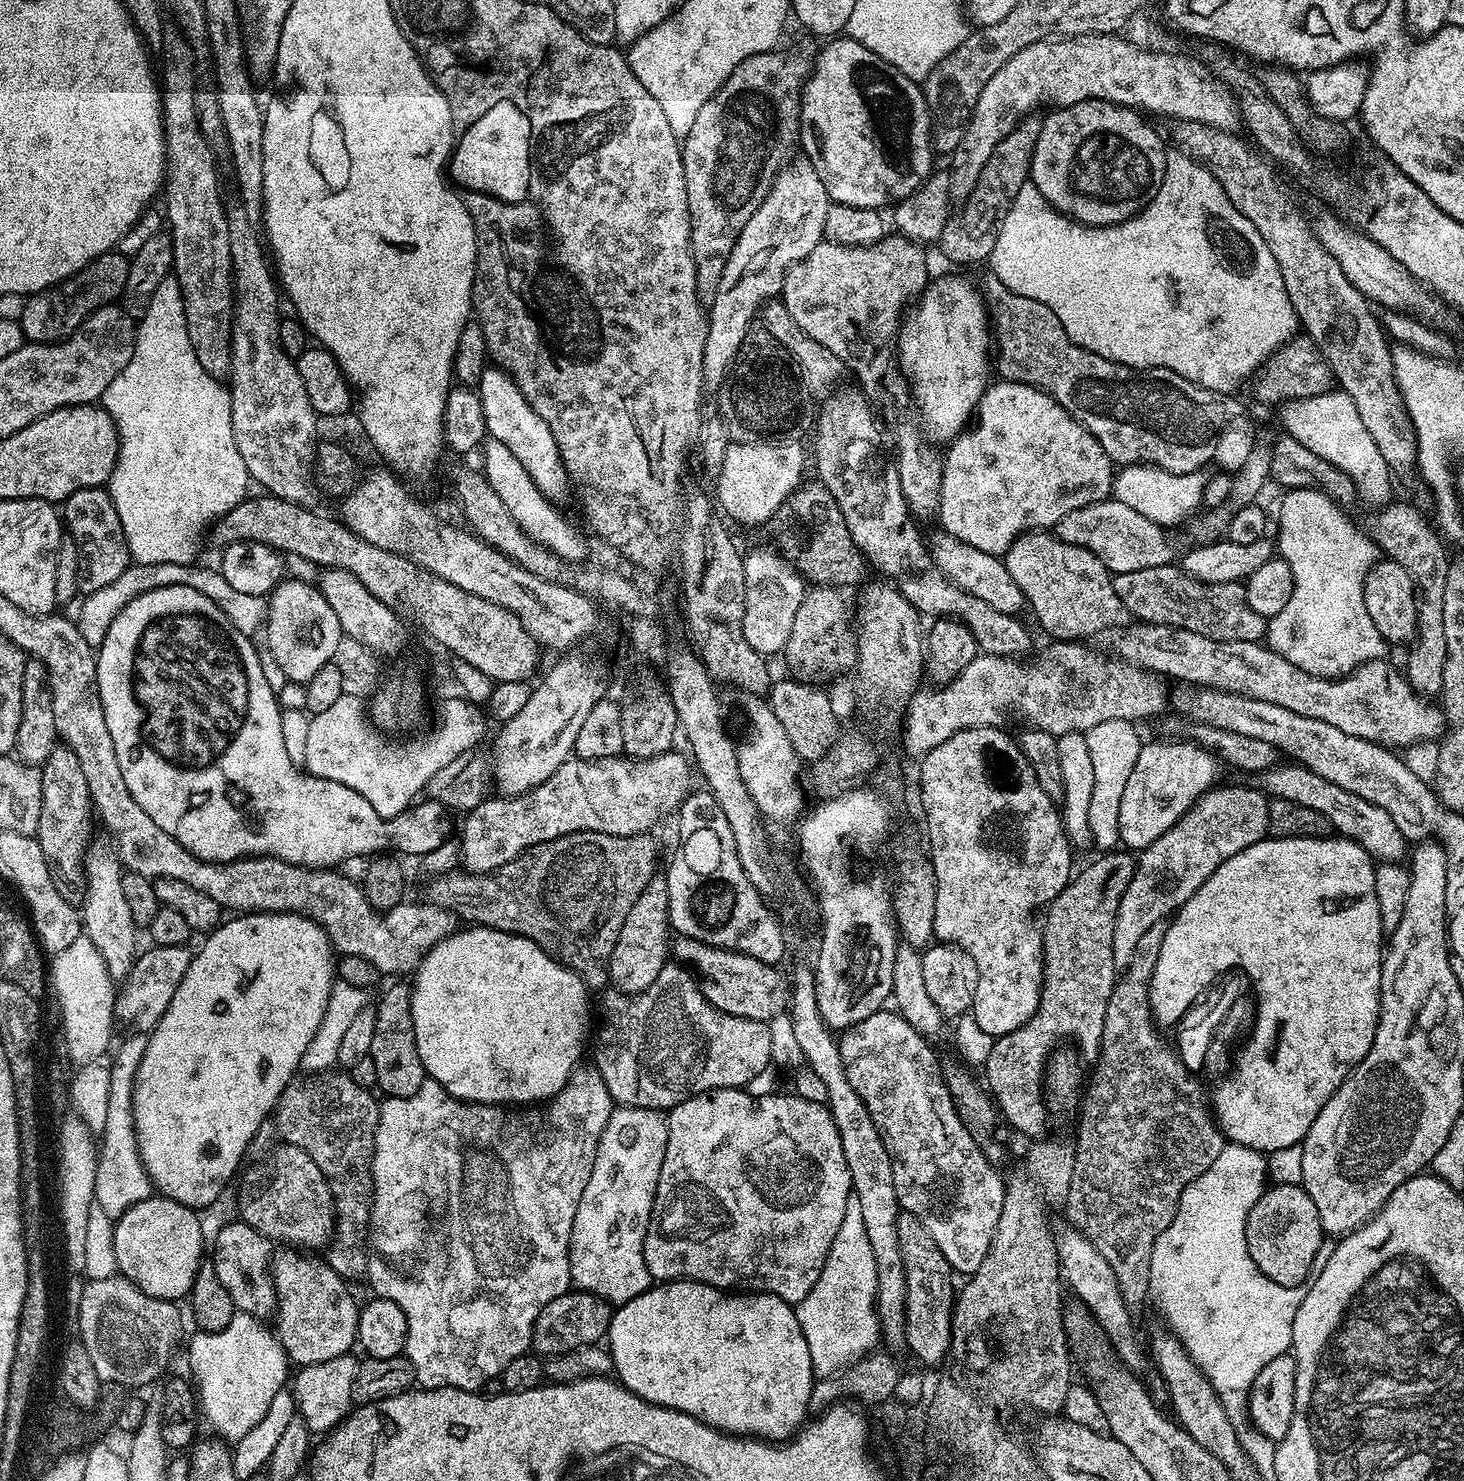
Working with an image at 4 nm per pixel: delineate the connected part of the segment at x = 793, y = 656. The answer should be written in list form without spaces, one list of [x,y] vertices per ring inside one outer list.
[[[818,584],[805,591],[798,610],[794,613],[794,623],[790,629],[790,638],[782,653],[783,659],[788,659],[792,667],[791,675],[798,680],[809,682],[825,682],[835,676],[851,673],[856,666],[856,633],[854,631],[854,613],[858,607],[855,595],[851,596],[849,589],[835,584]]]

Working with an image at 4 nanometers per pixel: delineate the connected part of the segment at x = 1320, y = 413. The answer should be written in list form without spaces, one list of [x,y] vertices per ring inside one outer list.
[[[1333,390],[1314,398],[1289,400],[1283,408],[1283,431],[1302,442],[1306,450],[1314,450],[1318,458],[1326,458],[1326,462],[1351,478],[1356,483],[1359,499],[1375,506],[1383,506],[1393,499],[1393,477],[1389,473],[1388,463],[1382,458],[1378,446],[1374,446],[1370,434],[1366,434],[1366,426],[1362,426],[1356,407],[1346,393]]]

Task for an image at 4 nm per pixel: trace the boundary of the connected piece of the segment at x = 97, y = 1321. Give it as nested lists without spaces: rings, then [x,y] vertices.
[[[122,1275],[101,1280],[88,1280],[83,1285],[78,1332],[79,1343],[90,1356],[98,1378],[102,1382],[118,1382],[129,1390],[140,1390],[143,1384],[152,1384],[172,1360],[176,1339],[180,1336],[180,1312],[175,1303],[146,1294],[134,1282]]]

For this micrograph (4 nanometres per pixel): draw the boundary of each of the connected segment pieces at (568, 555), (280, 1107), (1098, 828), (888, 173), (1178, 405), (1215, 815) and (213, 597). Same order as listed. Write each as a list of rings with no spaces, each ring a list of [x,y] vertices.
[[[485,439],[482,444],[483,450],[483,474],[490,482],[494,494],[502,498],[502,506],[510,510],[514,522],[518,522],[518,526],[522,526],[522,530],[526,530],[526,534],[530,534],[530,538],[534,538],[536,544],[546,546],[546,550],[558,554],[558,558],[569,562],[583,561],[587,557],[584,555],[588,552],[588,544],[584,541],[583,534],[556,509],[559,507],[553,501],[542,494],[542,490],[538,490],[534,478],[526,474],[526,466],[522,466],[522,462],[518,462],[518,458],[510,454],[509,448],[502,446],[502,442],[497,440]]]
[[[316,1070],[304,1075],[293,1079],[292,1083],[286,1086],[279,1102],[276,1103],[274,1121],[276,1120],[276,1128],[280,1131],[279,1139],[285,1144],[293,1144],[306,1150],[306,1154],[314,1158],[318,1170],[322,1170],[330,1186],[336,1211],[336,1229],[332,1231],[331,1241],[327,1245],[326,1259],[334,1274],[338,1274],[343,1280],[355,1282],[359,1276],[361,1279],[368,1274],[368,1223],[372,1217],[372,1155],[374,1134],[378,1130],[380,1100],[372,1097],[373,1093],[369,1089],[358,1086],[358,1082],[354,1082],[351,1074],[344,1070]]]
[[[1107,720],[1098,722],[1090,731],[1084,733],[1086,747],[1090,750],[1090,758],[1094,766],[1094,790],[1090,797],[1090,834],[1095,847],[1100,850],[1112,850],[1120,844],[1120,831],[1118,830],[1118,809],[1122,807],[1122,794],[1126,791],[1126,781],[1134,770],[1134,762],[1138,762],[1138,754],[1142,747],[1142,739],[1136,733],[1137,725],[1131,720]]]
[[[832,38],[828,44],[819,49],[816,53],[816,65],[812,68],[812,74],[808,77],[804,85],[804,94],[800,97],[800,143],[799,147],[804,148],[803,155],[818,170],[818,178],[822,178],[822,186],[826,186],[829,201],[833,205],[846,205],[848,207],[874,208],[884,210],[884,207],[895,206],[901,200],[906,199],[910,194],[919,190],[928,177],[934,171],[932,156],[934,157],[934,145],[932,134],[934,131],[934,117],[932,111],[928,109],[928,103],[924,97],[923,87],[917,81],[911,80],[902,70],[898,70],[890,62],[878,58],[874,50],[866,50],[862,42],[854,42],[847,38]]]
[[[985,276],[982,295],[994,337],[994,372],[999,379],[1033,384],[1053,396],[1083,428],[1098,438],[1113,465],[1153,464],[1167,472],[1186,474],[1201,471],[1205,467],[1203,464],[1212,460],[1212,446],[1220,437],[1220,431],[1235,416],[1241,415],[1242,408],[1235,395],[1202,388],[1165,368],[1137,370],[1110,358],[1102,358],[1102,354],[1094,354],[1075,344],[1064,332],[1058,314],[1054,314],[1050,306],[1014,294],[1002,286],[997,276]]]
[[[1228,784],[1225,788],[1213,786],[1190,806],[1188,810],[1160,838],[1139,853],[1134,878],[1130,878],[1130,886],[1126,886],[1126,894],[1122,894],[1122,902],[1118,902],[1118,918],[1114,918],[1114,966],[1123,970],[1134,958],[1134,949],[1142,934],[1154,926],[1154,922],[1168,920],[1195,894],[1202,885],[1207,884],[1210,874],[1226,862],[1226,858],[1234,858],[1238,850],[1248,850],[1254,842],[1268,836],[1268,801],[1259,787],[1243,788],[1240,784]]]
[[[133,563],[125,572],[118,574],[118,578],[114,578],[114,582],[110,582],[110,586],[102,586],[102,590],[89,592],[79,601],[79,604],[81,603],[80,613],[75,613],[74,616],[76,629],[80,631],[82,638],[86,638],[88,644],[99,646],[106,638],[106,630],[110,630],[110,622],[114,622],[116,615],[138,594],[142,594],[151,588],[174,586],[175,584],[178,586],[190,586],[198,589],[202,594],[206,594],[206,598],[210,598],[210,602],[214,602],[214,606],[218,606],[218,610],[222,610],[222,614],[226,614],[226,618],[230,618],[230,622],[242,634],[255,637],[257,635],[256,631],[259,628],[261,631],[267,625],[268,602],[265,597],[255,596],[254,594],[242,594],[238,590],[234,590],[234,586],[230,586],[230,582],[226,582],[224,575],[215,567],[196,567],[195,563]]]

